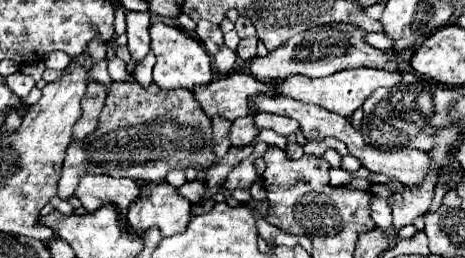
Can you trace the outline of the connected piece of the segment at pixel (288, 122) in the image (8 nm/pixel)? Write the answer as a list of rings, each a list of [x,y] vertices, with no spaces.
[[[255,114],[255,124],[259,130],[263,128],[271,128],[281,136],[289,136],[295,134],[295,130],[299,128],[297,120],[287,118],[287,116],[277,116],[277,114]]]

